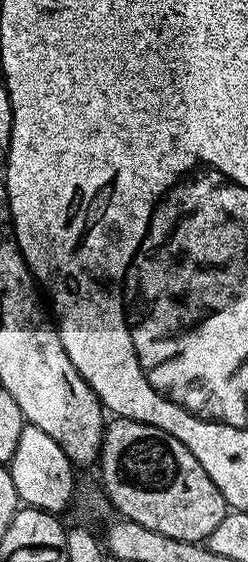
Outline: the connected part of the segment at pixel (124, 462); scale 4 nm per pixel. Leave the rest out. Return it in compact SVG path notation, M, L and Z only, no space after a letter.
M112 418L107 421L104 439L100 441L99 479L110 505L123 519L132 520L144 528L167 536L168 538L193 542L207 541L208 535L226 518L230 511L226 498L214 482L210 482L210 474L202 470L202 465L178 438L166 434L166 430L158 430L158 426L150 426L146 422Z

